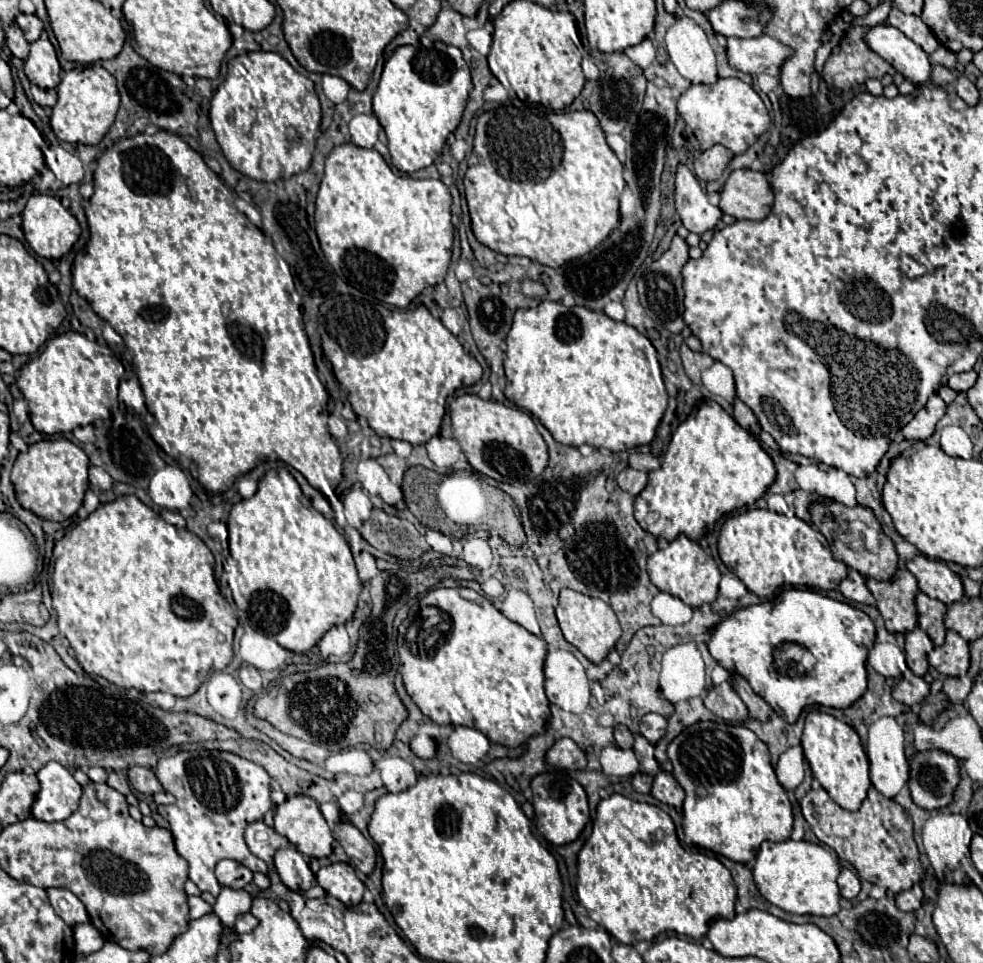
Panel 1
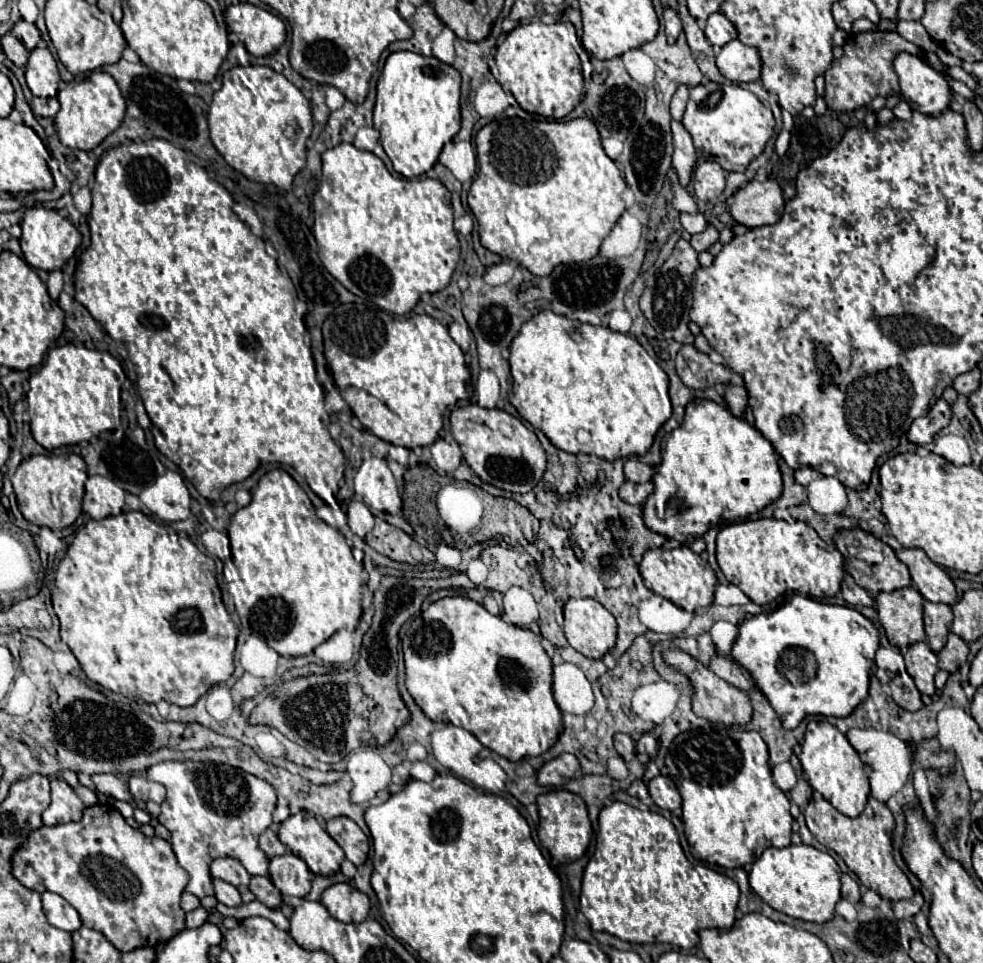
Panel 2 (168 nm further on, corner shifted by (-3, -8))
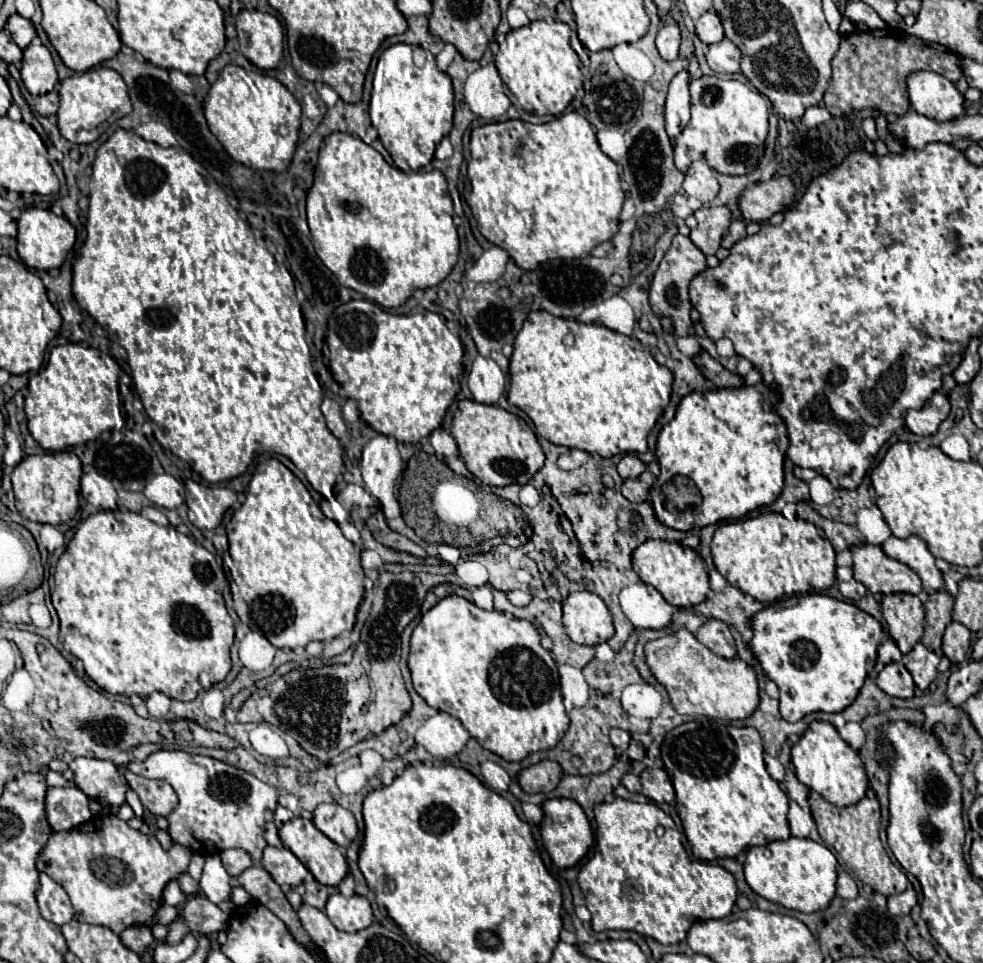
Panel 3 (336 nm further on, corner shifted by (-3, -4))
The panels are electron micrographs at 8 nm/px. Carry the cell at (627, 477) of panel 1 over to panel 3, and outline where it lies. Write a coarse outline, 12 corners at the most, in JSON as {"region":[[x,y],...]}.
{"region":[[645,471],[637,479],[627,479],[621,491],[629,501],[643,503],[655,481]]}

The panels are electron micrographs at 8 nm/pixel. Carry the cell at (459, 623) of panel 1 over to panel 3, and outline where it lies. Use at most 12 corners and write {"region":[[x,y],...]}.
{"region":[[445,597],[415,691],[505,761],[569,727],[531,621]]}

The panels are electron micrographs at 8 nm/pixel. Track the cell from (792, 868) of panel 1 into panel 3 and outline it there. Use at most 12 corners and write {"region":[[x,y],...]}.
{"region":[[813,839],[751,847],[745,881],[803,913],[835,897],[837,859]]}

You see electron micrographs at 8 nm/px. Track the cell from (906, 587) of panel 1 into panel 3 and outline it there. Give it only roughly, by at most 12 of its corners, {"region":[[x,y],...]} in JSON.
{"region":[[909,593],[881,599],[889,635],[909,653],[925,631],[921,599]]}

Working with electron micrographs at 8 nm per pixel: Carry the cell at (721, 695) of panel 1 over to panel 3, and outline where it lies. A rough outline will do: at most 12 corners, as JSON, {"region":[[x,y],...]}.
{"region":[[689,629],[649,641],[645,661],[679,715],[747,719],[753,667]]}

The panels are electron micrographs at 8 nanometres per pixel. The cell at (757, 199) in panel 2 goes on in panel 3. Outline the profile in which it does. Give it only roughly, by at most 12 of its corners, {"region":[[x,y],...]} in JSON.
{"region":[[789,177],[755,183],[739,197],[745,221],[769,221],[791,207]]}

